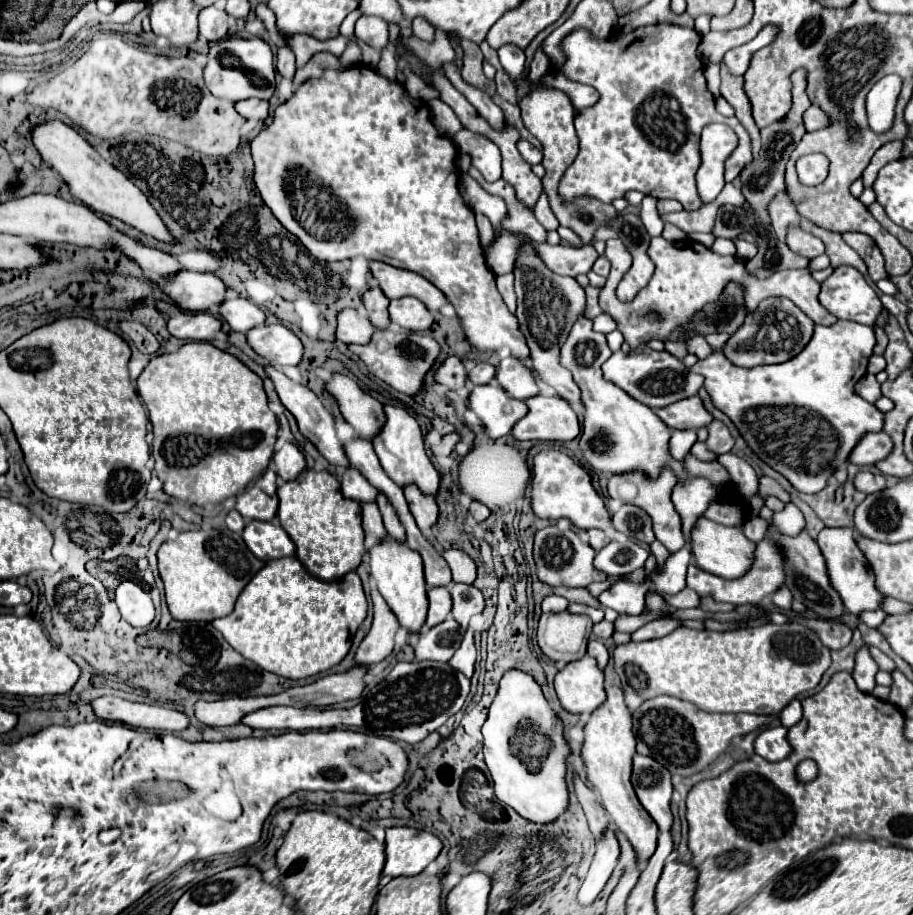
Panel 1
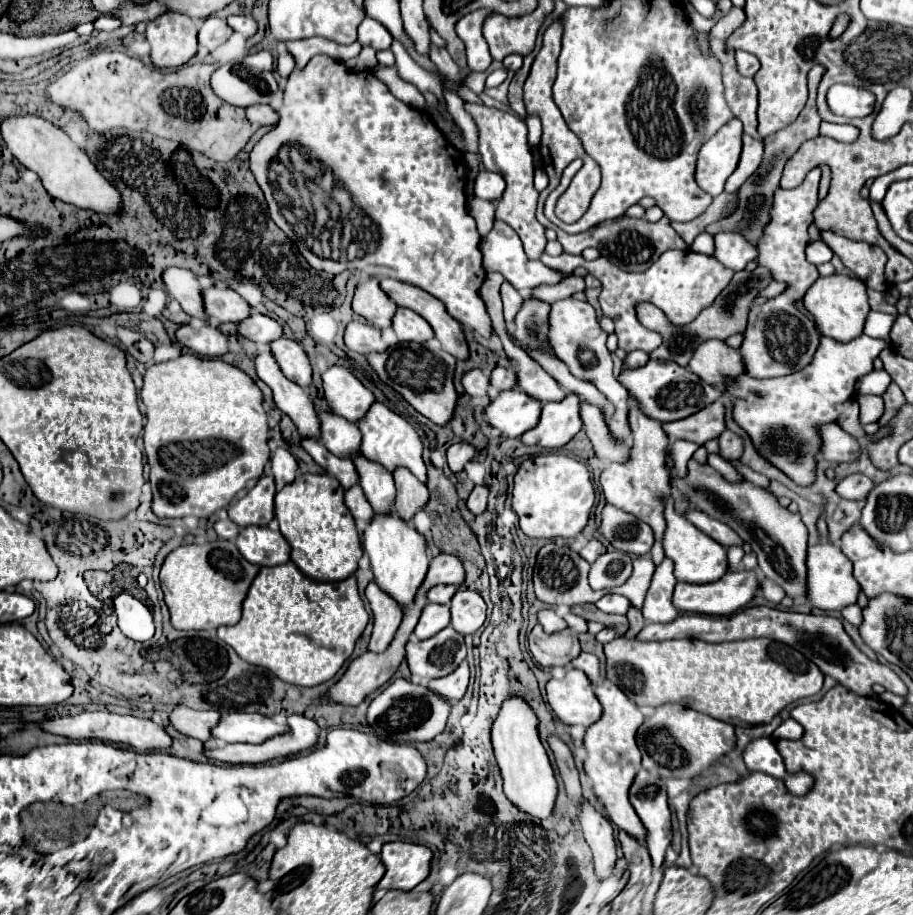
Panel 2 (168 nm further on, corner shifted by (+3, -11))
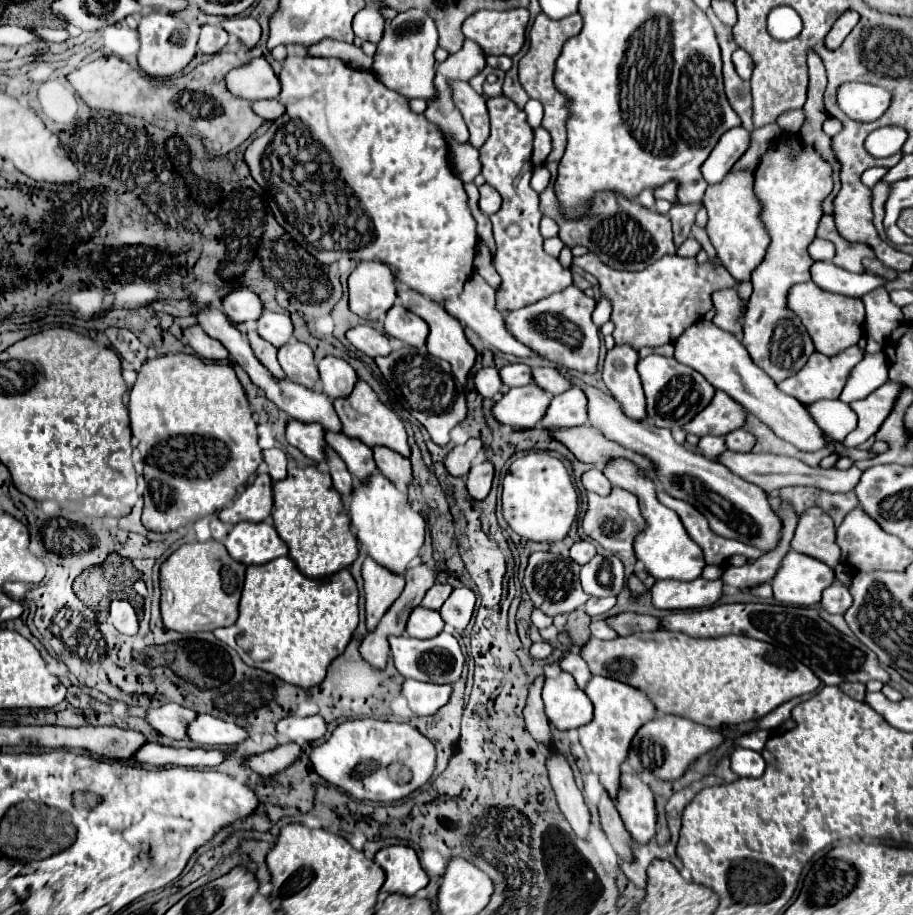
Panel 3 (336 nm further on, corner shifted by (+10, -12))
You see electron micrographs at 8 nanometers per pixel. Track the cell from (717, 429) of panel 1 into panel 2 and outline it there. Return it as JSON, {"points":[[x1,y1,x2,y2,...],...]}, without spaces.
{"points":[[725,429,721,435,719,435,719,457,727,459,727,461,733,461,737,459,741,453,743,453,743,443,741,443,741,437,729,429]]}

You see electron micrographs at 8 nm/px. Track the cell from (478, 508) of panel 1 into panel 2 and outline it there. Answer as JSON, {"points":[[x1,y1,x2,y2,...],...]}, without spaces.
{"points":[[477,485,469,499,467,499,467,509,473,513,473,515,481,515,487,507,487,487,485,485]]}

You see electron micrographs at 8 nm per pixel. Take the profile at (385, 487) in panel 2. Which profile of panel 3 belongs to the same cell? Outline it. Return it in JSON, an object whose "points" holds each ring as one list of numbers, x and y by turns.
{"points":[[324,430,324,440,330,448,334,448,340,454,340,458,346,462,350,474,356,480,366,482,368,476,376,470,372,450,364,442,360,442,358,438,350,438,344,432]]}

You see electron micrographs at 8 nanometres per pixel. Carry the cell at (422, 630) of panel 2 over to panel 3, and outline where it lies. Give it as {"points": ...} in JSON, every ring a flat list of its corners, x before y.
{"points":[[416,606,416,610,412,610,408,624,406,624,406,632,412,638,434,638,442,632,444,628,444,620,440,618,440,614,436,610,428,610,422,606]]}

